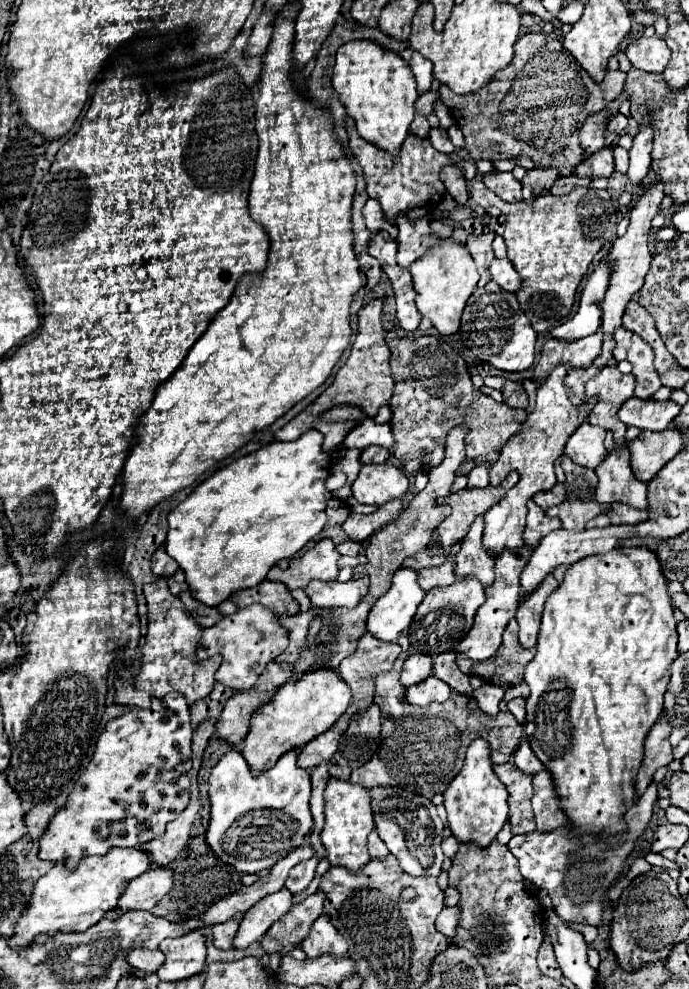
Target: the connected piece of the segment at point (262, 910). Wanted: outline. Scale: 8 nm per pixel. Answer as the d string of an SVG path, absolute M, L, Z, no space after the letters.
M286 887L272 895L266 895L244 915L232 945L236 949L246 949L250 943L262 939L262 935L270 929L270 925L274 925L282 915L286 915L290 907L292 907L292 893L286 891Z

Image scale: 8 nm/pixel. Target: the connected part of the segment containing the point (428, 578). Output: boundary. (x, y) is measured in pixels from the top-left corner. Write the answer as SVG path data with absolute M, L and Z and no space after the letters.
M457 543L453 546L450 554L447 558L450 561L446 561L444 565L440 567L430 567L430 569L422 569L418 573L418 583L424 591L430 591L434 587L446 587L446 585L452 585L456 581L456 575L454 575L454 563L452 563L454 555L460 550L461 543Z

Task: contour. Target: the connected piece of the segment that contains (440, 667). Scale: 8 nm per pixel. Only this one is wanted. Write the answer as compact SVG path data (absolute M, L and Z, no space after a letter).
M440 653L434 657L434 671L432 675L444 683L448 683L454 691L464 693L464 695L472 695L472 687L468 681L468 675L464 675L458 665L454 663L454 653Z

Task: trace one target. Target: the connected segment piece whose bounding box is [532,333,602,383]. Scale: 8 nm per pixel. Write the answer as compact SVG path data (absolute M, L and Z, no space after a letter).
M594 333L574 343L548 339L542 347L542 355L534 369L532 379L540 383L542 379L546 379L546 375L550 375L554 367L562 363L566 363L570 369L586 369L600 355L600 347L602 347L602 333Z

